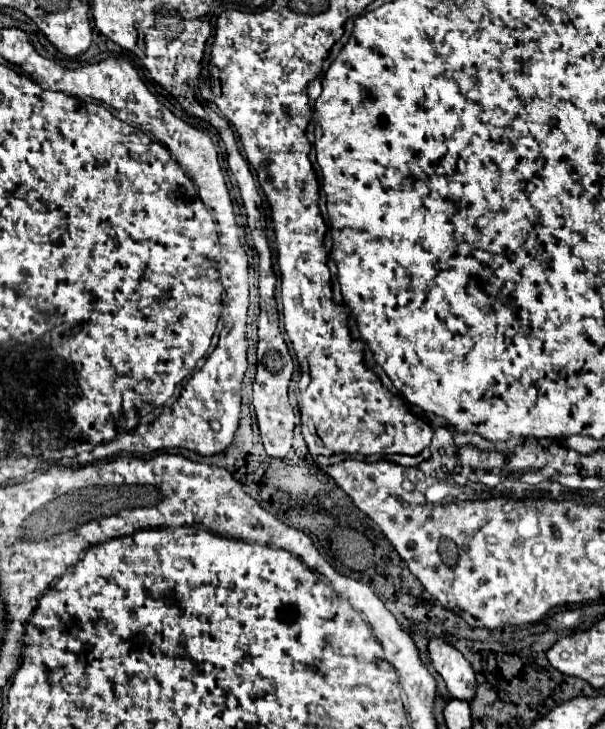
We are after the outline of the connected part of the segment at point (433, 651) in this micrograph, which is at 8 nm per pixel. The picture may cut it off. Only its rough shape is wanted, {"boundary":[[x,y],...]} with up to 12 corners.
{"boundary":[[440,638],[430,660],[458,700],[472,700],[476,674],[470,662]]}

